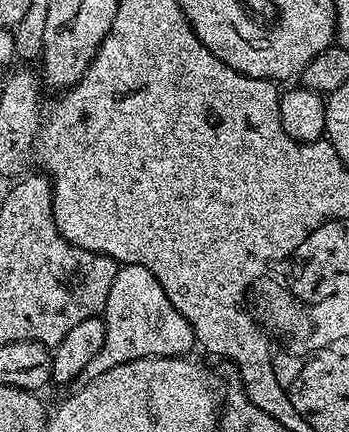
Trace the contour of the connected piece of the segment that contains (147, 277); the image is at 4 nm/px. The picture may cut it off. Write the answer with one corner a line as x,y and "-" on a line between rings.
123,264
119,267
112,290
108,290
105,311
110,312
110,316
105,317
104,346
100,346
100,354
96,354
96,358
84,366
81,375
83,381
100,378
100,374
112,370
112,366
120,366
118,360
132,362
149,356
185,357
189,353
186,351
195,347
194,331
188,318
184,318
184,314
172,306
172,298
164,294
164,286
160,286
152,270
139,264

